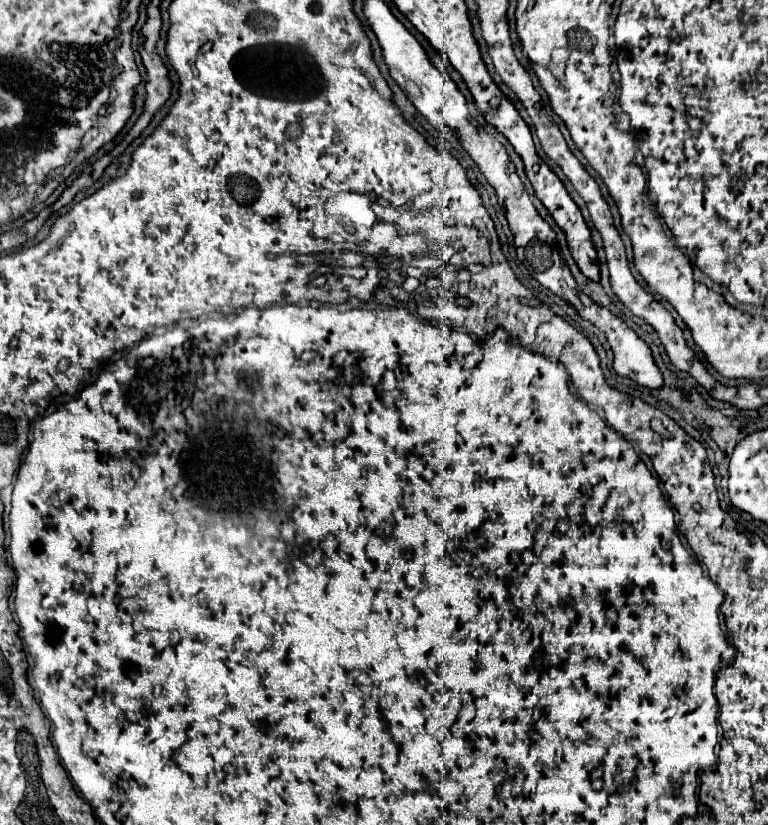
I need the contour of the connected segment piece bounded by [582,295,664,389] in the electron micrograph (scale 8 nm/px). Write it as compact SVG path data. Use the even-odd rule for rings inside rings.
M582 295L582 303L584 303L582 317L588 319L588 321L592 321L596 327L600 327L600 329L606 331L606 337L608 337L610 347L612 347L612 351L614 351L614 371L616 371L618 375L622 375L622 377L630 377L632 381L636 381L636 383L642 385L642 387L660 389L660 387L664 385L664 379L662 379L662 373L660 373L660 369L656 367L656 363L654 363L654 359L652 359L650 347L648 347L622 319L616 321L616 315L614 315L614 313L610 313L608 309L596 305L590 297Z

